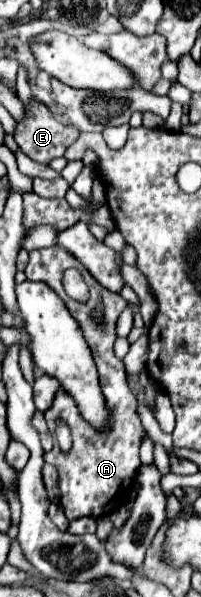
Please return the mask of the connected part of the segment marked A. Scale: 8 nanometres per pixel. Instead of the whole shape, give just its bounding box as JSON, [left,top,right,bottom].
[24,245,144,521]

